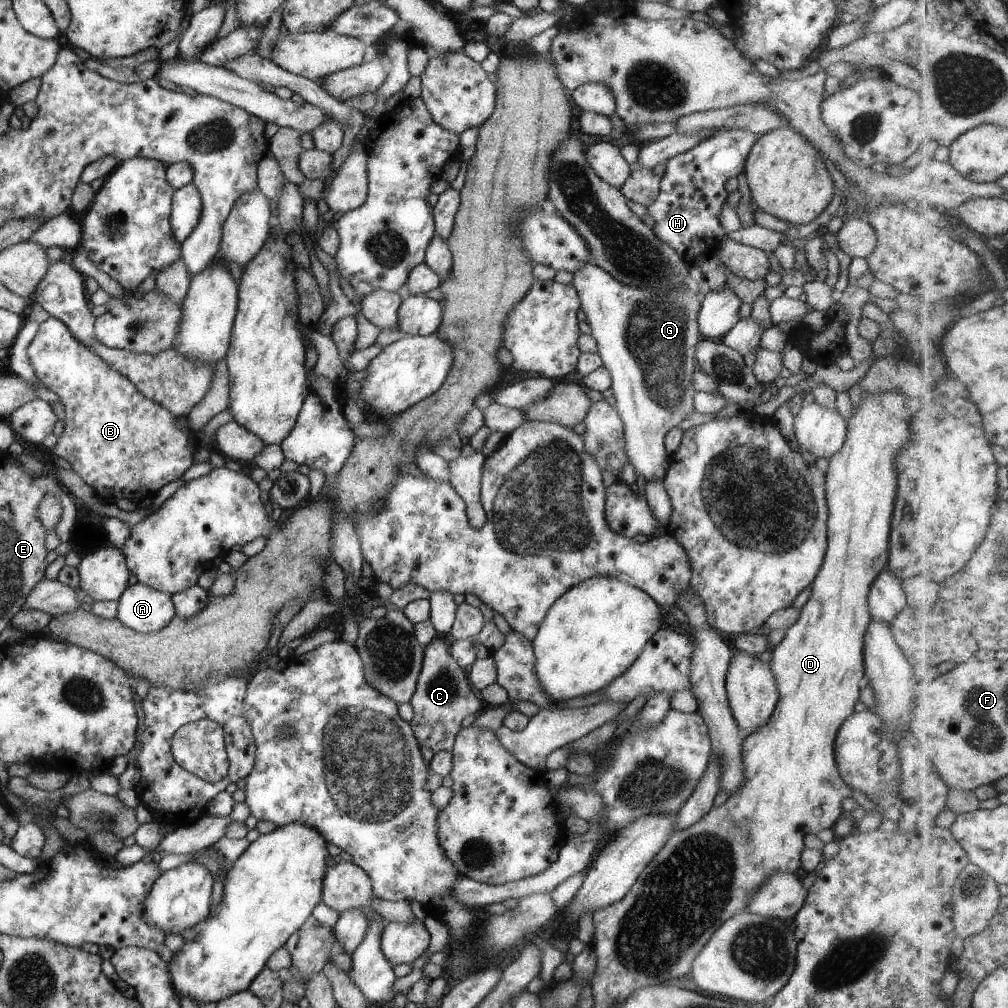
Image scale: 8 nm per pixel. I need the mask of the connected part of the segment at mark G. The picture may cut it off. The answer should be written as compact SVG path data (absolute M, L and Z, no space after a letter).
M592 263L573 272L570 284L577 292L580 308L591 329L590 336L596 342L602 366L609 372L610 388L615 399L614 410L623 424L623 450L627 463L644 482L663 480L669 456L663 448L663 438L684 416L694 412L692 403L695 390L691 374L697 369L694 354L701 340L696 322L700 308L697 291L689 281L685 288L675 292L655 293L648 288L630 288Z

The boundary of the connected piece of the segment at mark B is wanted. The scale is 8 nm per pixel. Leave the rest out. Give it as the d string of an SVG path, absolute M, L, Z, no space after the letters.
M49 317L45 322L39 324L33 340L27 348L27 356L29 356L29 363L37 379L53 394L57 395L59 398L59 403L63 406L64 417L63 417L63 431L59 436L56 437L56 443L49 452L53 456L57 456L66 460L70 466L71 470L79 476L79 478L92 489L92 493L99 498L103 503L117 503L120 499L127 499L134 504L140 503L143 499L147 499L153 496L162 486L170 483L173 480L180 479L183 473L193 464L193 454L195 454L198 449L198 442L195 440L195 432L189 428L175 428L175 420L179 420L179 416L173 416L171 412L168 412L155 404L153 400L147 400L137 388L133 382L129 382L125 376L121 376L119 372L115 372L111 366L108 366L93 352L89 350L85 344L81 344L79 340L73 338L73 334L65 327L63 322L60 322L57 318Z

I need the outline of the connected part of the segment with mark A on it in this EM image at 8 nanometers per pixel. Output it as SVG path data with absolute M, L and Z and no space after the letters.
M135 583L117 599L116 618L135 632L159 630L175 615L169 594Z

